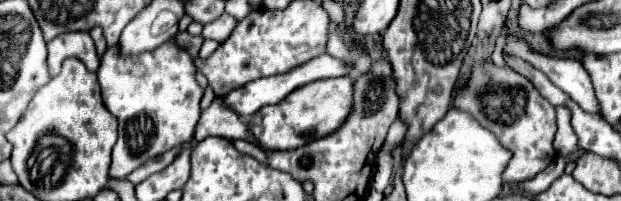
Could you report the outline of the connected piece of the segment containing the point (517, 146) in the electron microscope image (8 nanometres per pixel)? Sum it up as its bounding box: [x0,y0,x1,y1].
[454,63,556,183]

